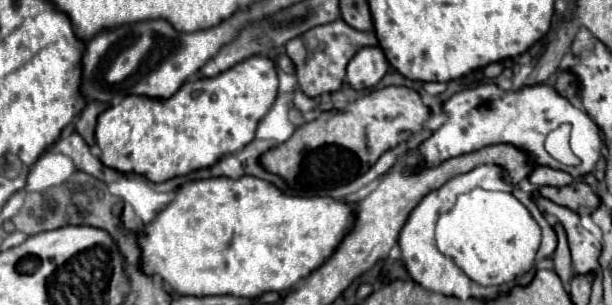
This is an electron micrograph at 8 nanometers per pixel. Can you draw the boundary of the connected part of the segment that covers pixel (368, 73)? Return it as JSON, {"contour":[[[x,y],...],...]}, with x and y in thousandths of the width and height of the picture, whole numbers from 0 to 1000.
{"contour":[[[593,154],[587,161],[567,213],[567,279],[574,292],[609,285],[636,226],[636,207],[623,154]]]}

